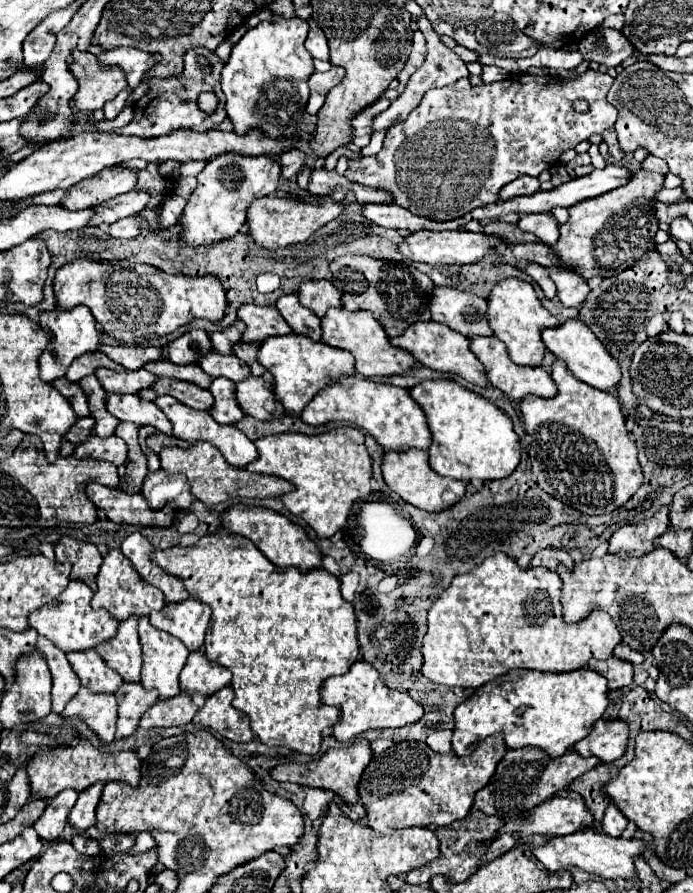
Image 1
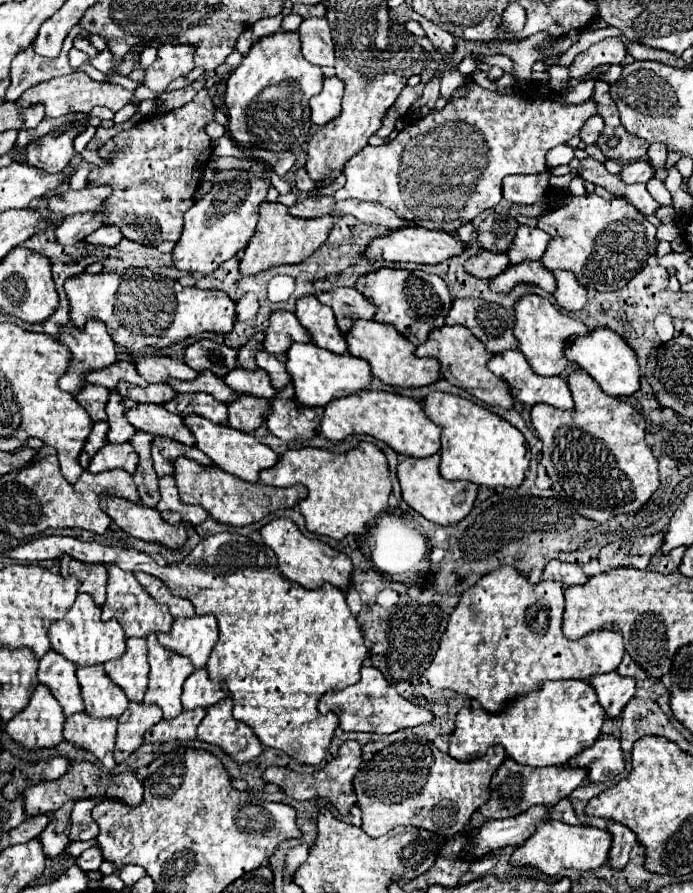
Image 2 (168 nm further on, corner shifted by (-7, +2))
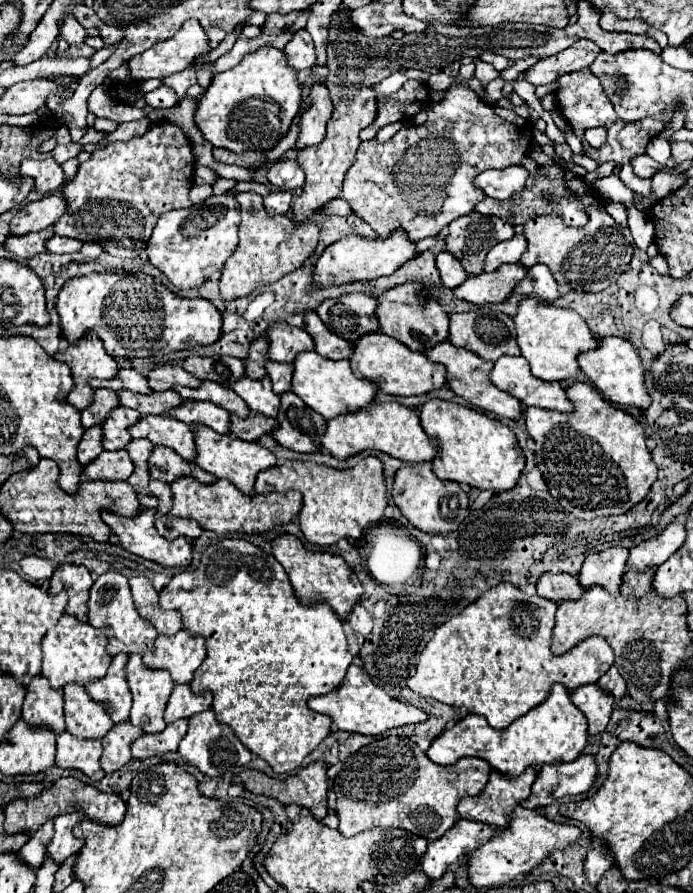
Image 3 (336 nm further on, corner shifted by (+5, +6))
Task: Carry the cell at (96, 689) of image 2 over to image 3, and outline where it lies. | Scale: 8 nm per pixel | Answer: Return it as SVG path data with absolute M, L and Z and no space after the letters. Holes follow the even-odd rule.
M80 685L64 689L64 719L66 731L78 739L102 739L112 729L108 713L90 701L86 689L80 689Z

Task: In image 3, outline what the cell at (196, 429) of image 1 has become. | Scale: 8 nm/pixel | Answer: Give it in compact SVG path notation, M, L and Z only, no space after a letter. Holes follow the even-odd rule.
M194 425L194 429L196 429L196 445L198 445L196 465L200 465L204 471L212 473L216 479L228 479L242 493L254 495L256 475L278 463L276 457L258 443L246 443L246 441L240 441L238 437L232 437L232 435L220 435L212 429L204 429L204 425L198 425L198 427Z

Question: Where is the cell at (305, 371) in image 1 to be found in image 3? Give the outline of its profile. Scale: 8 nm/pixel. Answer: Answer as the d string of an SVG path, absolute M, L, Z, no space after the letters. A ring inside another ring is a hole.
M316 351L300 353L294 361L294 379L292 379L292 391L316 413L320 413L326 421L344 415L344 413L356 413L364 407L368 407L378 393L378 387L370 381L358 379L348 361L332 361L326 357L320 357Z

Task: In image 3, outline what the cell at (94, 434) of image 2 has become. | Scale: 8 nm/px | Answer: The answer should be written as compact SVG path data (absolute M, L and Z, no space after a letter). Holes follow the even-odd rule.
M92 427L84 431L84 437L78 445L78 461L82 465L92 463L102 453L102 427Z

